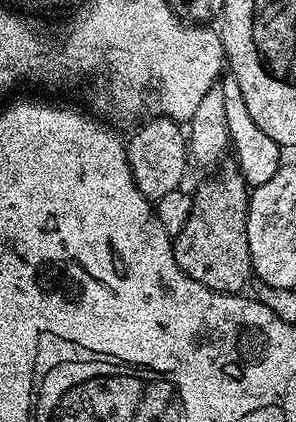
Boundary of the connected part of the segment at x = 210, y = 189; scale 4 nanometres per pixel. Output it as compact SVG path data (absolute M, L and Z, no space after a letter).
M236 160L224 162L193 193L191 215L187 227L172 238L175 263L195 283L203 283L211 291L240 294L253 277L251 247L247 247L247 211L251 187L243 179Z

